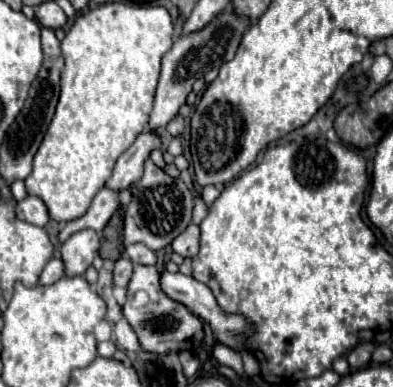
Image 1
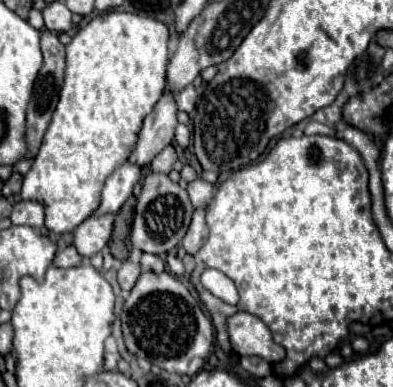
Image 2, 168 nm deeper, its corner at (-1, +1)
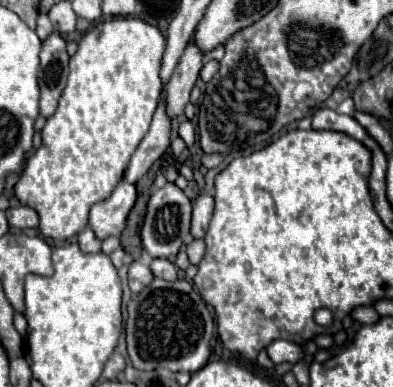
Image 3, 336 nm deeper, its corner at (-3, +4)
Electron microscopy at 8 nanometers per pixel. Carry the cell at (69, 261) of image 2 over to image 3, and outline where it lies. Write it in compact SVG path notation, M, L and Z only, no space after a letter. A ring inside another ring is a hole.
M83 228L79 232L77 244L79 244L81 252L85 252L85 254L97 254L101 250L101 240L95 238L95 234L91 232L91 228Z

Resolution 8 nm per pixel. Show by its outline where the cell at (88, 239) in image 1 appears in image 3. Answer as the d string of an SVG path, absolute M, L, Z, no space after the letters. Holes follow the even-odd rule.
M119 182L107 200L97 202L91 208L87 226L95 232L99 240L105 240L109 236L121 236L127 214L135 204L135 198L137 198L135 186Z

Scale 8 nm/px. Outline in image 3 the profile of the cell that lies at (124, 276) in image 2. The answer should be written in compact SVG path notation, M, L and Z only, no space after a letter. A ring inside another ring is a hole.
M135 260L135 262L129 264L127 278L129 278L129 288L131 288L131 292L137 294L137 292L141 292L147 284L151 284L153 272L151 272L145 264L141 264L139 260Z

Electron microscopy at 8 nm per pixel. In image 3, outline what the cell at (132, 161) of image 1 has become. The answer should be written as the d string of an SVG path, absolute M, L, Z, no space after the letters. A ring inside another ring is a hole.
M189 44L173 72L173 76L169 78L169 82L165 84L165 112L167 116L173 120L177 116L183 114L185 104L189 104L189 94L199 78L199 70L203 66L203 54L199 52L199 48L195 48L195 44Z

